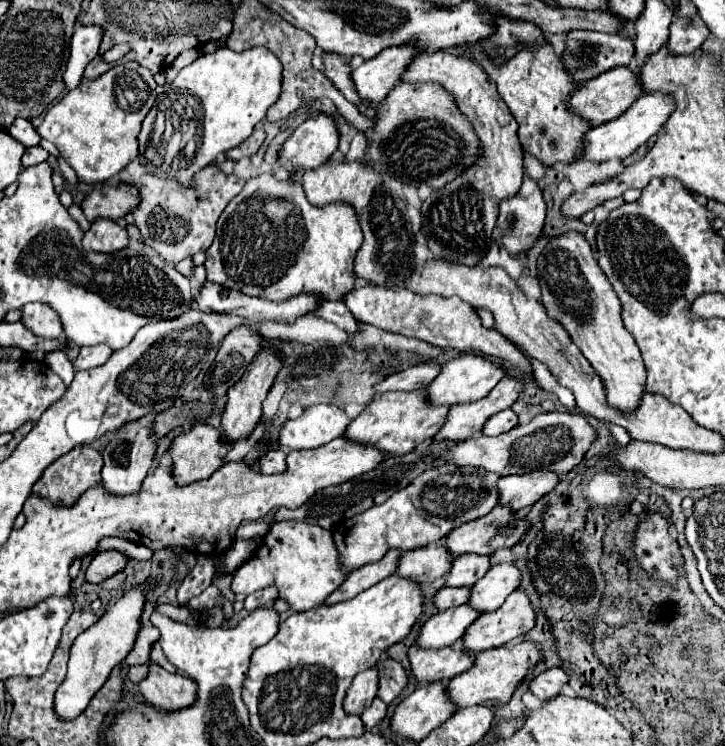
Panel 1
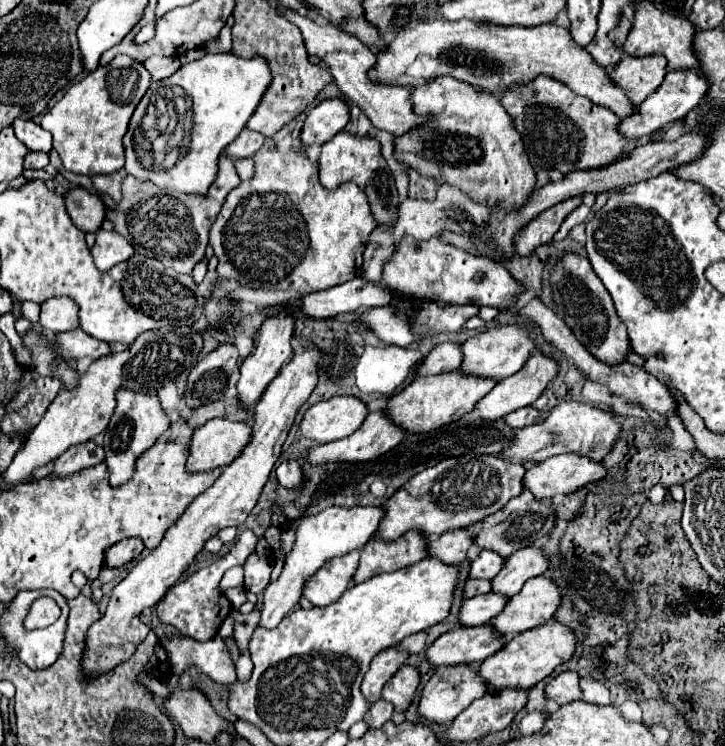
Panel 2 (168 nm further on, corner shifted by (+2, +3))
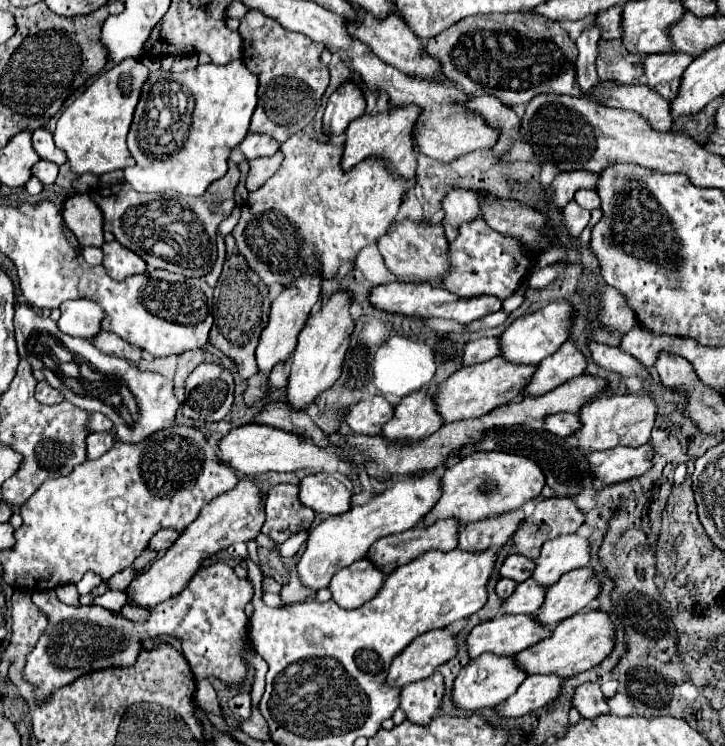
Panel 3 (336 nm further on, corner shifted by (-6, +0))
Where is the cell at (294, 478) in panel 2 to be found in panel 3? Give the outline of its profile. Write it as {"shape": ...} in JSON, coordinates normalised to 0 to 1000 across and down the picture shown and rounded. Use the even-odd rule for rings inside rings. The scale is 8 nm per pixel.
{"shape":[[[426,634],[412,645],[412,669],[437,688],[468,690],[481,685],[484,655],[457,634]]]}

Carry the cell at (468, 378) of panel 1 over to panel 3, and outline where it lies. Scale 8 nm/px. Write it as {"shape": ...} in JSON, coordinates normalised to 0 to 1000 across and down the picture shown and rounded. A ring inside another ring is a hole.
{"shape":[[[763,403],[738,420],[716,425],[688,452],[688,476],[710,489],[746,487],[752,479],[766,473],[774,465],[774,460],[785,452],[785,425],[788,425],[788,409],[782,403]]]}

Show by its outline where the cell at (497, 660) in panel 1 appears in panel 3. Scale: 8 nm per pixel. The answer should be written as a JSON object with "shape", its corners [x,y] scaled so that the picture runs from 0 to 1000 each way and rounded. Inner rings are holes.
{"shape":[[[804,819],[793,822],[785,830],[777,830],[754,857],[746,857],[727,873],[719,873],[710,878],[710,889],[727,902],[727,905],[757,905],[766,902],[777,910],[790,908],[796,902],[804,902],[821,891],[826,891],[846,870],[846,835],[840,832],[837,822],[832,819]]]}

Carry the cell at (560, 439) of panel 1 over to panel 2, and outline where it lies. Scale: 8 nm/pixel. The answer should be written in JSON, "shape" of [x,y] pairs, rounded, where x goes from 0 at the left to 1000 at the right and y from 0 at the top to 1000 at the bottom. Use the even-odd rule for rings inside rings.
{"shape":[[[774,539],[763,552],[749,563],[749,568],[735,568],[716,576],[710,595],[691,606],[691,614],[705,619],[749,619],[768,609],[796,606],[801,611],[815,611],[815,617],[832,617],[857,582],[857,568],[846,560],[843,552],[826,550],[804,539]]]}

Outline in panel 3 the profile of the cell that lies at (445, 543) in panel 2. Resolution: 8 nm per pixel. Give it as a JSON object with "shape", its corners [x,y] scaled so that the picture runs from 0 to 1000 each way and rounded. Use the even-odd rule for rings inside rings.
{"shape":[[[713,682],[666,698],[647,701],[636,706],[630,733],[636,739],[672,739],[672,736],[686,739],[705,723],[721,693],[724,693],[721,682]]]}

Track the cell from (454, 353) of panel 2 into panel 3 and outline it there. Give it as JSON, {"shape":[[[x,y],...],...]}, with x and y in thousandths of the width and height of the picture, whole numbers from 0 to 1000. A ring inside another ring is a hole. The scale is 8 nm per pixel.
{"shape":[[[674,452],[674,454],[658,454],[658,457],[647,457],[641,471],[639,471],[639,489],[658,489],[666,487],[677,479],[688,476],[688,462],[686,462],[686,452]]]}

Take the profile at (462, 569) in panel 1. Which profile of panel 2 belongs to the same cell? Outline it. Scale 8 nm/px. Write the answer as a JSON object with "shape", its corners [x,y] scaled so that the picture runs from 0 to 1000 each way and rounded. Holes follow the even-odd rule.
{"shape":[[[666,737],[663,745],[658,751],[652,751],[647,772],[650,775],[672,775],[672,777],[677,777],[691,767],[694,756],[697,756],[694,745],[688,745],[680,737]]]}

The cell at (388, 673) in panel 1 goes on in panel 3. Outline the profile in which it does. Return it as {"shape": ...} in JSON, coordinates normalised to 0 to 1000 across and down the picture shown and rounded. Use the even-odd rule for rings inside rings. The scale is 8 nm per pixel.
{"shape":[[[597,902],[589,910],[572,913],[553,924],[553,950],[561,964],[575,972],[589,972],[611,937],[611,905]]]}

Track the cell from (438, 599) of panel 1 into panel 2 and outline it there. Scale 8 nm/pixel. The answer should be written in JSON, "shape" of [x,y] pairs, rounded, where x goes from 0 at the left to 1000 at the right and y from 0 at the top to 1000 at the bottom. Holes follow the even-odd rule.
{"shape":[[[644,777],[641,783],[641,802],[674,796],[674,794],[677,794],[677,777]]]}

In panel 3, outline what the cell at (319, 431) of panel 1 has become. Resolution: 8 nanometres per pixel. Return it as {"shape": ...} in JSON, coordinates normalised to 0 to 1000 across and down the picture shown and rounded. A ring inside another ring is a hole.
{"shape":[[[512,532],[487,543],[473,559],[470,570],[481,570],[484,580],[523,583],[526,572],[542,559],[542,546],[528,532]]]}

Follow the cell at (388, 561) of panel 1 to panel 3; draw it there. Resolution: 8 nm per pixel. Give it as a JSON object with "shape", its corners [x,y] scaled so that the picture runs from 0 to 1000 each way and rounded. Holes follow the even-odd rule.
{"shape":[[[625,696],[603,698],[603,701],[597,701],[594,706],[578,706],[578,704],[575,704],[575,706],[564,709],[564,712],[559,712],[559,714],[534,717],[534,720],[523,723],[520,728],[514,728],[512,736],[509,736],[509,741],[506,741],[506,749],[509,749],[517,760],[528,763],[531,771],[537,771],[537,768],[542,768],[548,760],[553,760],[553,757],[559,757],[559,755],[575,749],[578,744],[583,744],[583,741],[589,741],[589,739],[606,736],[606,739],[614,741],[614,739],[628,736],[628,733],[630,733],[630,709],[633,709],[633,704],[630,704],[630,698],[625,698]]]}

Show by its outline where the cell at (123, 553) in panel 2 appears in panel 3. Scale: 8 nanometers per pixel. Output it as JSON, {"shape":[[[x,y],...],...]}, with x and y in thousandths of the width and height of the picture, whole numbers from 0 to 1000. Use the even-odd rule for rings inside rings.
{"shape":[[[225,709],[225,712],[217,712],[211,720],[208,720],[208,728],[203,731],[206,739],[228,739],[230,733],[239,731],[239,725],[247,720],[244,712],[236,712],[236,709]]]}

